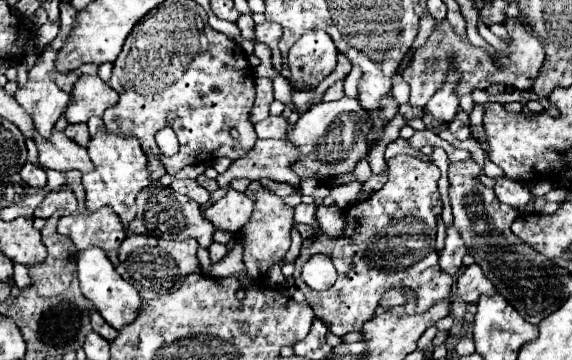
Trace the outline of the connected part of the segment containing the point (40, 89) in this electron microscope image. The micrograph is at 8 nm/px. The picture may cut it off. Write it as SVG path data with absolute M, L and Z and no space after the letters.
M44 48L36 64L28 72L28 82L16 90L16 102L32 116L34 126L40 136L48 138L56 120L64 114L70 104L70 94L62 92L52 80L50 72L54 72L58 52L52 48Z

